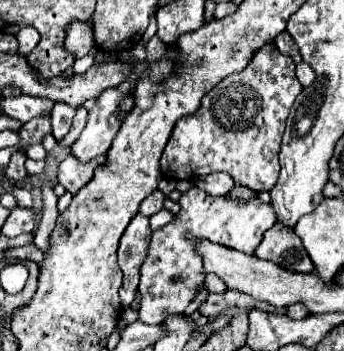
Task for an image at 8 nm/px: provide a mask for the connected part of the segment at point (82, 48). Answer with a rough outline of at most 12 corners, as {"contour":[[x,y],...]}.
{"contour":[[73,21],[65,47],[75,57],[85,57],[93,45],[89,21]]}

